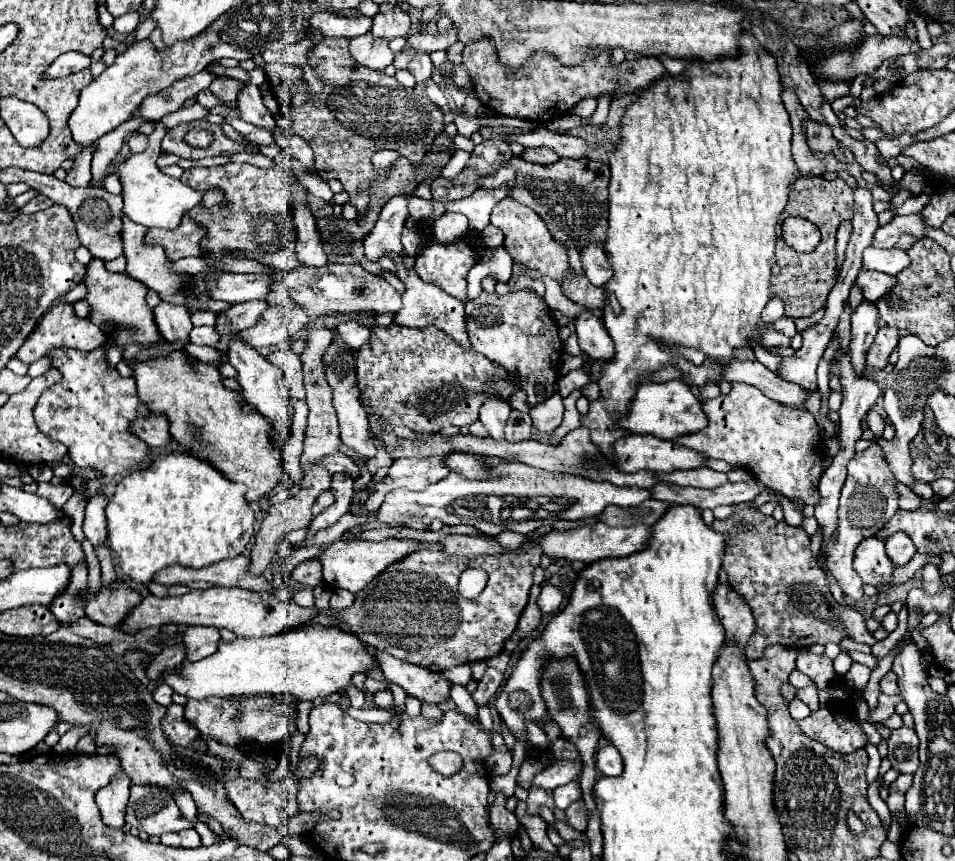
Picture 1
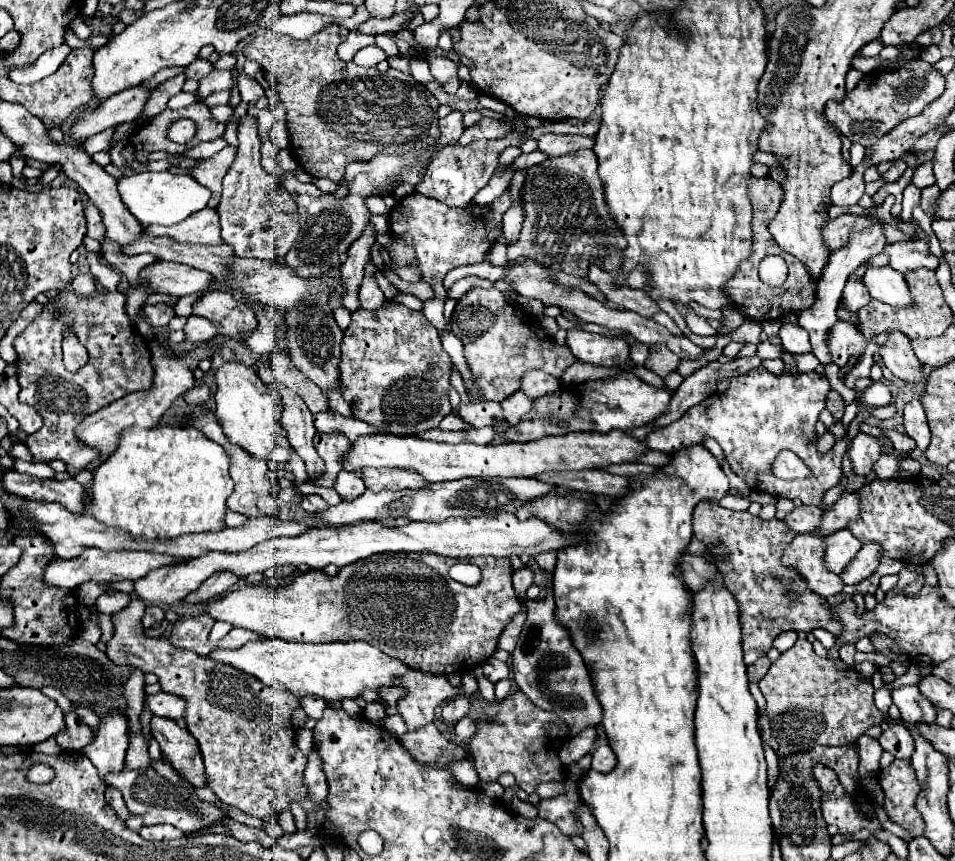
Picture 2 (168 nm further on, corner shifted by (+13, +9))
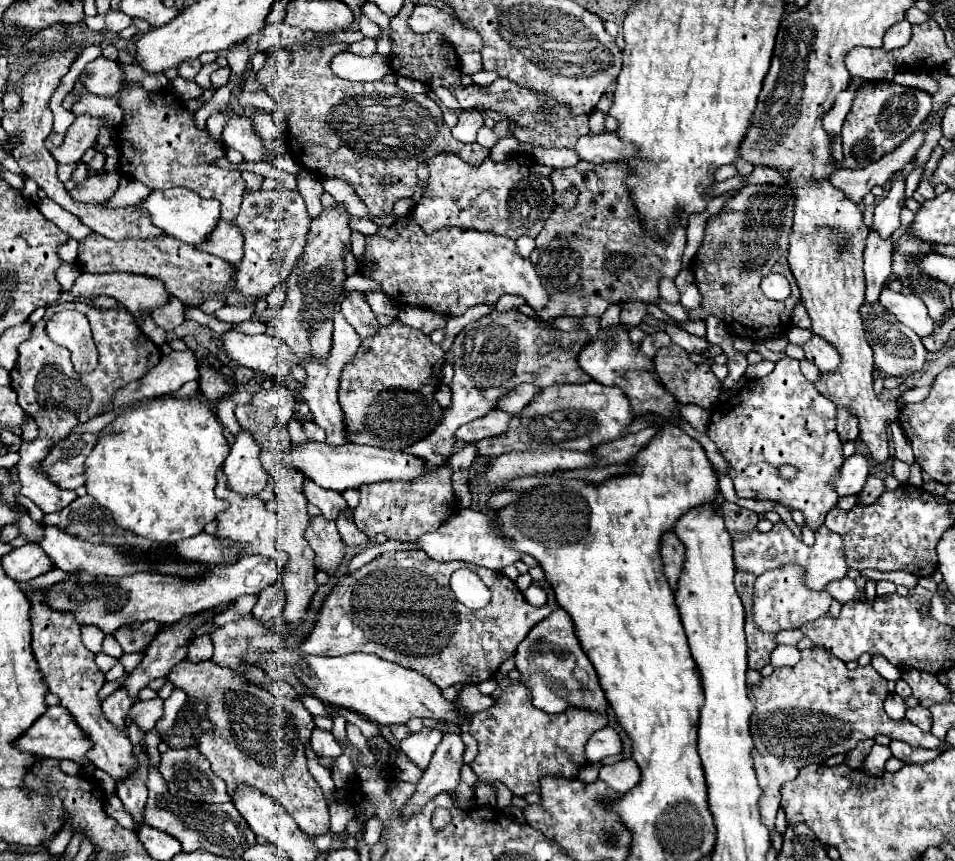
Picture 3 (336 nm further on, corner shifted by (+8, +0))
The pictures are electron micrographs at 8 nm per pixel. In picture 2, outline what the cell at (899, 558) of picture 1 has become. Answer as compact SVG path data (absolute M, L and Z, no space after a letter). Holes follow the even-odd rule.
M865 543L859 549L859 555L855 555L855 559L851 559L851 563L847 565L847 571L841 571L841 579L845 585L857 585L863 579L867 579L879 565L881 559L881 547L877 543Z

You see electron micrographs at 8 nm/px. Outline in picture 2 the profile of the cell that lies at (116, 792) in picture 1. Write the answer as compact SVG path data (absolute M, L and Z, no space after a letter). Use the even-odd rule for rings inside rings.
M119 709L101 717L97 735L93 745L81 749L81 755L89 757L89 761L97 767L99 777L107 773L121 773L123 759L127 753L129 737L127 737L127 721Z

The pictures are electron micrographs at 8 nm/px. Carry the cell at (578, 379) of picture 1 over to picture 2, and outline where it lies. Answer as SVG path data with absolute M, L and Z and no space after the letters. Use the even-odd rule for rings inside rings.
M527 371L527 375L523 375L523 387L519 391L527 393L531 399L537 399L541 395L557 391L559 385L561 383L547 375L545 371Z

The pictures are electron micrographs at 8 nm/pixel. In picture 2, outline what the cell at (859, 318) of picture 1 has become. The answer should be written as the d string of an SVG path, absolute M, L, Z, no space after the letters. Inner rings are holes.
M861 263L853 273L851 273L851 279L847 279L847 285L845 285L845 291L843 291L843 303L845 307L857 315L861 307L865 307L871 297L869 297L869 291L863 283L863 275L867 271L867 263Z

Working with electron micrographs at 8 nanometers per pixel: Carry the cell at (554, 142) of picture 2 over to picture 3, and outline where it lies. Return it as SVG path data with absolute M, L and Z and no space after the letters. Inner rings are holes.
M602 132L602 134L586 134L576 142L574 148L580 156L580 160L604 164L604 162L622 162L624 156L628 156L628 148L616 140L614 132Z

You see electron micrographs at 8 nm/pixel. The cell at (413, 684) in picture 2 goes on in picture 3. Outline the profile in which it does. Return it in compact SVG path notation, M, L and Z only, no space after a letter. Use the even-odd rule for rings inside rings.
M422 728L420 732L410 734L408 738L398 742L398 748L412 760L416 762L420 768L428 766L428 760L432 758L436 746L442 740L442 732L438 728Z

